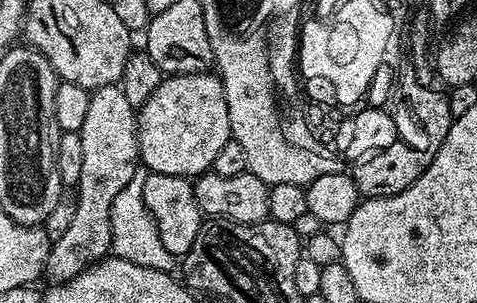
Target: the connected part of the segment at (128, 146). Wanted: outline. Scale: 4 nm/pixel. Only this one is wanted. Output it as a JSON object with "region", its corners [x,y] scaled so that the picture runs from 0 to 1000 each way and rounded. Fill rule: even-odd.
{"region":[[[254,281],[214,284],[191,307],[168,432],[168,475],[176,488],[176,531],[159,617],[164,667],[159,653],[151,726],[128,782],[111,795],[96,861],[94,901],[107,904],[115,934],[138,931],[233,835],[231,690],[254,624],[294,561],[289,380],[285,353],[268,343],[268,317],[260,317]]]}

